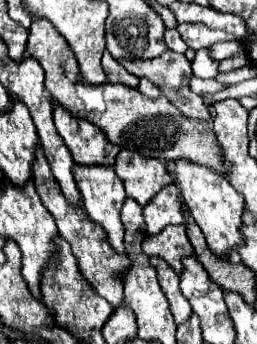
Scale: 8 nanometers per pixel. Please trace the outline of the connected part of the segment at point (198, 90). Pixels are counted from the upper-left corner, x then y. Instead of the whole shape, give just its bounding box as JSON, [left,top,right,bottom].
[189,76,225,94]

